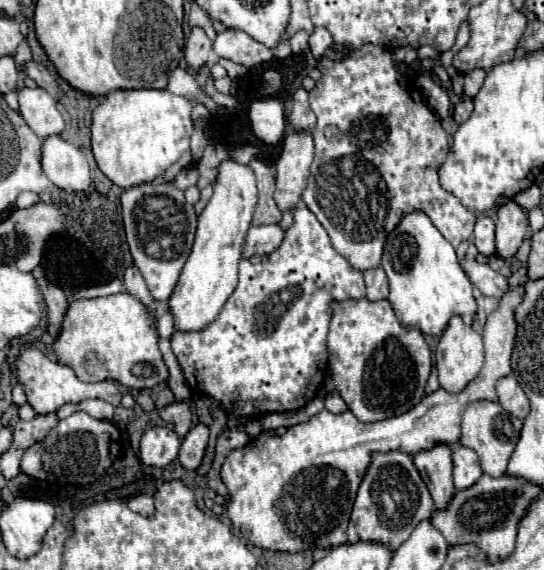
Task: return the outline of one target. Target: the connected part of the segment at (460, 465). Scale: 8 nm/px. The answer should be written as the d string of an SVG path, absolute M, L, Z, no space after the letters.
M458 444L452 446L452 460L454 460L454 486L456 490L466 490L478 482L482 476L480 458L474 450Z

